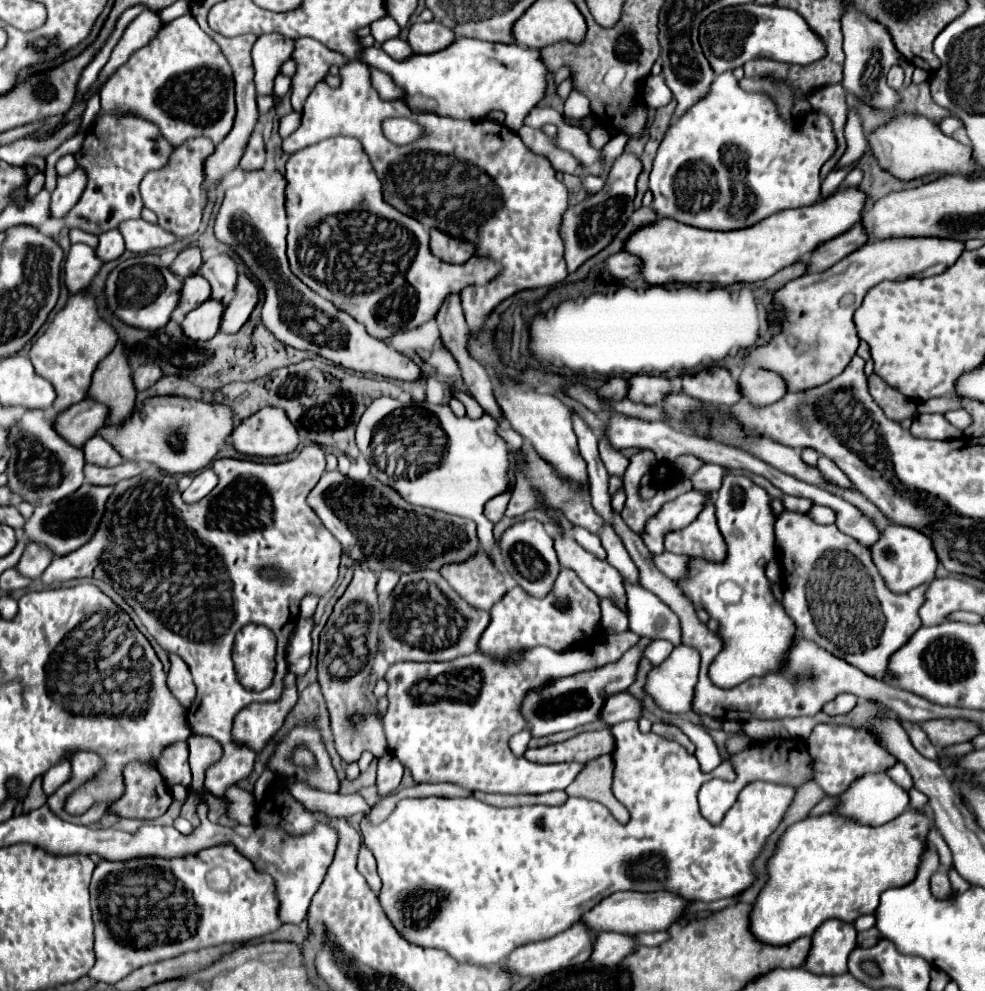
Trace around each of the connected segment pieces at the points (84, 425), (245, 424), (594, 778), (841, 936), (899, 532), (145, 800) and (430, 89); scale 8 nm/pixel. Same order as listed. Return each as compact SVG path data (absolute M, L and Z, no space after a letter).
M82 400L64 412L60 412L54 420L56 432L68 440L72 446L82 448L104 424L106 408L94 400Z
M262 408L234 426L232 446L242 456L274 458L290 454L298 446L298 432L284 410Z
M610 754L594 758L584 764L580 774L574 778L574 782L564 792L568 796L578 796L578 798L604 804L618 822L626 824L630 816L626 808L612 794L612 770L614 770L614 762Z
M826 920L812 934L812 948L804 968L812 974L844 974L848 954L856 948L856 930L842 920Z
M890 524L880 534L878 542L870 546L870 552L872 552L872 560L874 560L880 576L884 578L886 586L896 594L904 594L916 586L930 584L934 580L934 572L938 566L936 552L932 552L932 544L928 544L928 538L912 528Z
M128 764L124 768L126 792L110 804L108 814L134 820L156 820L172 804L164 778L152 764Z
M456 38L448 48L432 54L414 54L408 60L394 60L382 48L366 48L364 60L390 74L404 90L402 100L414 112L432 112L454 120L480 120L492 110L508 114L508 128L520 130L524 116L536 106L546 90L546 68L538 56L518 44L494 44L476 38Z

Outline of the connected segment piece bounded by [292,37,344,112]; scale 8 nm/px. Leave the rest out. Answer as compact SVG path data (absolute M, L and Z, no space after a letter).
M306 37L295 41L292 60L296 62L296 74L292 76L292 106L296 112L302 112L302 104L312 92L316 80L322 80L332 64L344 66L344 58Z

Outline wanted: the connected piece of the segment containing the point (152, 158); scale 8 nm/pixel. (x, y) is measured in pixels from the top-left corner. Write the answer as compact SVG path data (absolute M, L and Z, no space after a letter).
M136 116L100 118L100 122L88 128L84 148L76 152L78 166L88 172L88 186L78 204L64 216L64 224L100 236L118 228L122 220L140 218L142 198L138 184L148 170L162 168L168 162L172 148L148 120L136 120Z

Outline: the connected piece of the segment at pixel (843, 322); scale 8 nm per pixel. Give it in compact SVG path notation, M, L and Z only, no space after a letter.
M878 240L872 244L866 242L862 248L848 254L838 264L834 264L832 268L820 274L804 274L796 280L790 280L786 286L774 292L774 304L778 304L782 312L780 318L782 330L776 336L772 336L772 340L766 346L750 348L746 354L746 362L780 374L786 382L786 392L794 392L794 394L804 392L808 388L816 388L832 380L848 366L848 362L856 354L860 338L854 324L854 312L862 304L862 298L868 288L884 280L902 282L914 276L940 274L950 266L954 266L954 262L960 258L962 252L964 252L964 244L958 240Z

